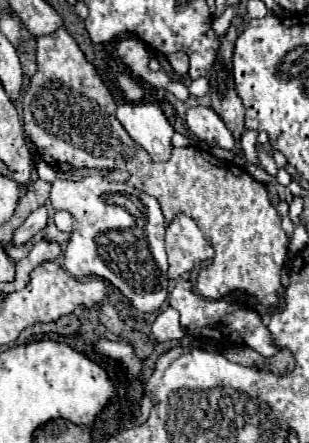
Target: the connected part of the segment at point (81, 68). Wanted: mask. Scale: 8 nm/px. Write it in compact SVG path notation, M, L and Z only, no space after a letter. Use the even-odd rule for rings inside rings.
M58 29L54 35L38 37L36 41L36 63L38 71L30 79L30 87L22 97L24 111L24 131L38 147L40 157L52 165L56 171L72 171L72 169L118 169L126 171L126 183L154 197L160 207L166 223L170 223L178 213L190 217L210 241L214 249L214 267L202 270L195 284L196 292L206 299L220 299L220 295L228 295L232 291L244 291L254 295L256 301L268 309L276 309L280 305L280 279L282 267L288 249L288 237L282 229L280 215L276 207L268 199L268 191L262 183L254 181L242 167L212 157L196 147L172 147L172 155L166 163L154 163L150 155L126 133L126 129L116 119L116 101L102 81L96 67L86 61L78 43L70 37L66 29Z

